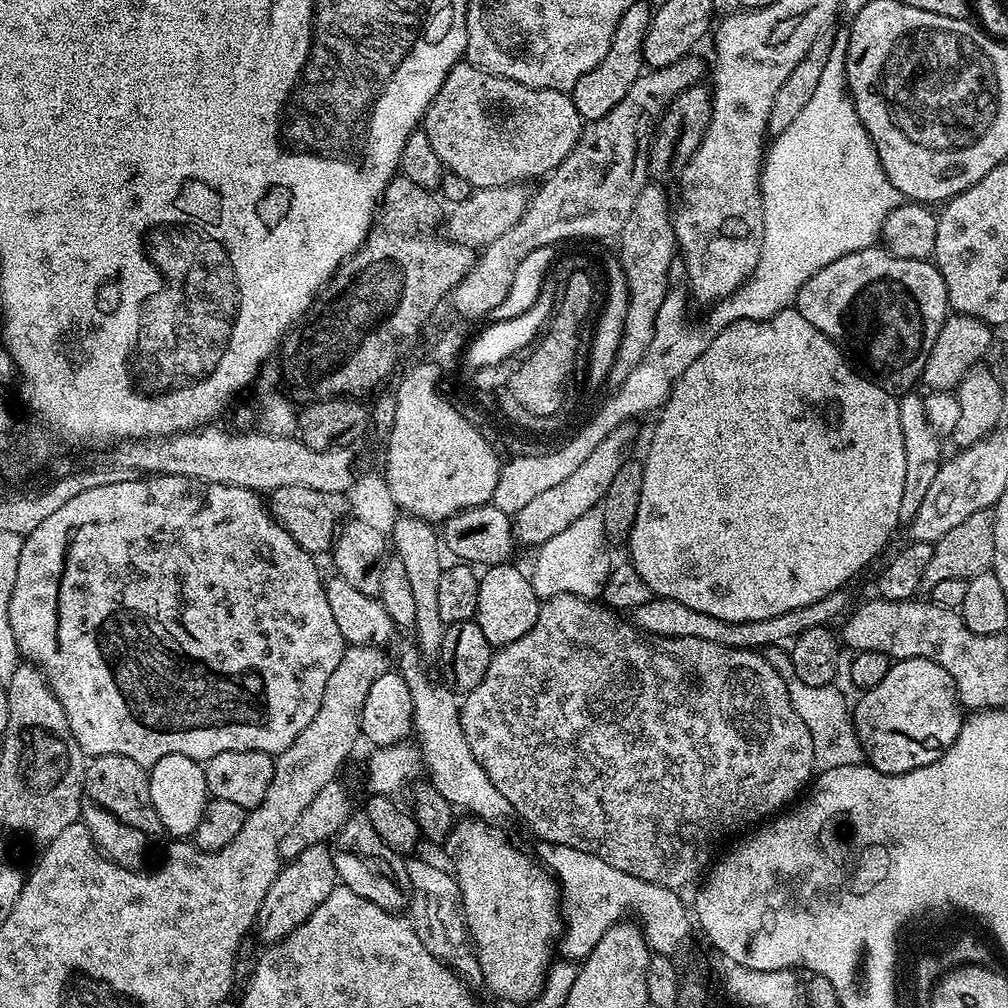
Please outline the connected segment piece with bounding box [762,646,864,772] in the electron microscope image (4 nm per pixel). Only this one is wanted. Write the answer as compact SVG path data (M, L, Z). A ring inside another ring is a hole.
M783 647L763 649L762 655L774 670L786 682L786 690L790 694L790 702L794 710L798 710L798 718L806 722L806 730L810 730L810 742L814 742L814 762L820 772L834 770L834 766L854 766L864 760L864 751L858 742L856 727L852 725L852 708L850 700L836 689L836 686L806 686L798 674L794 674L791 655Z

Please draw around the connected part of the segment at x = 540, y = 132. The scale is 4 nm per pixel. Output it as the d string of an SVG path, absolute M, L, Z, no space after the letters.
M461 62L455 64L446 74L446 78L442 82L442 86L438 90L438 94L434 94L434 98L430 102L430 106L424 112L422 121L422 131L430 138L434 151L438 153L438 158L443 162L448 172L458 174L460 178L466 178L466 182L470 182L473 189L478 188L501 188L507 184L520 184L528 182L524 180L532 180L543 178L566 158L566 154L570 154L570 150L574 150L574 146L578 142L582 131L582 121L578 110L574 106L571 95L567 92L555 92L554 90L546 90L545 88L531 88L530 86L522 86L513 80L507 80L501 76L496 76L493 72L485 72L482 68L477 68L475 64Z

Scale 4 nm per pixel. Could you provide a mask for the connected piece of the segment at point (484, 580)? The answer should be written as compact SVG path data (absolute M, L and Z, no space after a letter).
M511 563L494 564L487 569L488 573L480 576L478 586L478 610L475 622L482 626L482 634L486 634L486 642L494 646L503 646L522 638L533 626L540 613L542 603L532 588L531 579L524 576Z

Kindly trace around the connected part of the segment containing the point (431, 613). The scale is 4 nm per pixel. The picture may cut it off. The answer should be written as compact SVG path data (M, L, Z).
M407 514L397 515L397 520L392 524L392 536L390 532L390 548L395 559L402 562L410 581L410 591L414 593L414 612L416 623L414 644L425 657L439 657L444 629L446 627L442 614L438 614L438 582L442 582L445 561L440 561L442 553L442 540L431 523L417 516Z

